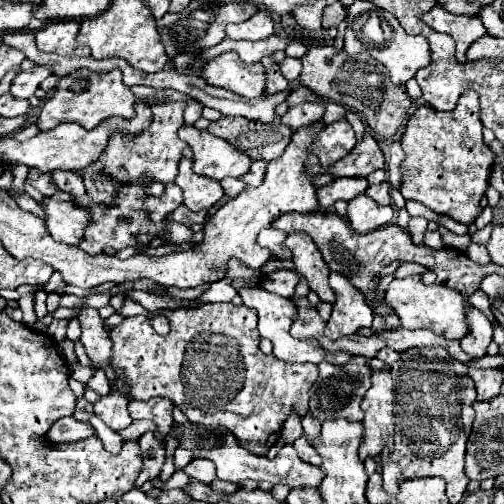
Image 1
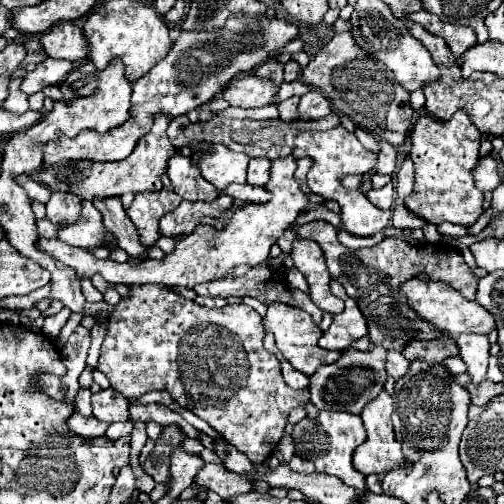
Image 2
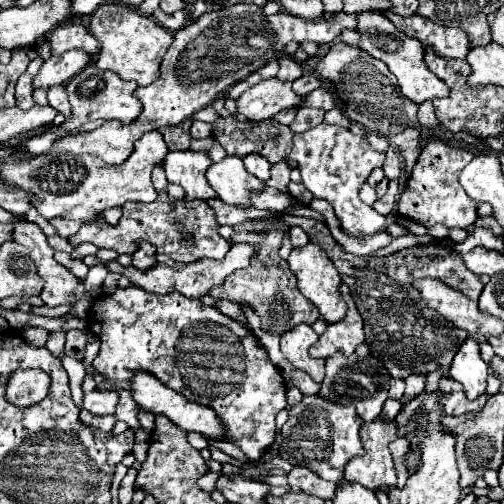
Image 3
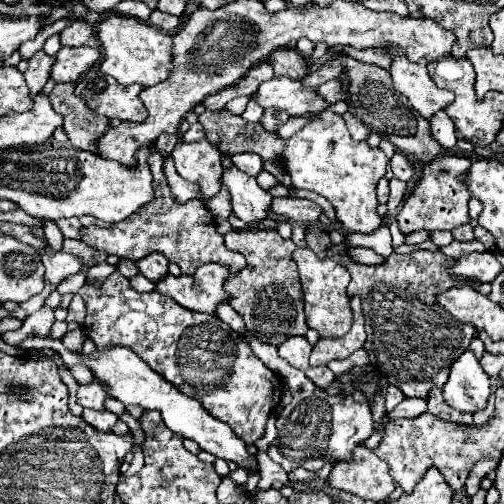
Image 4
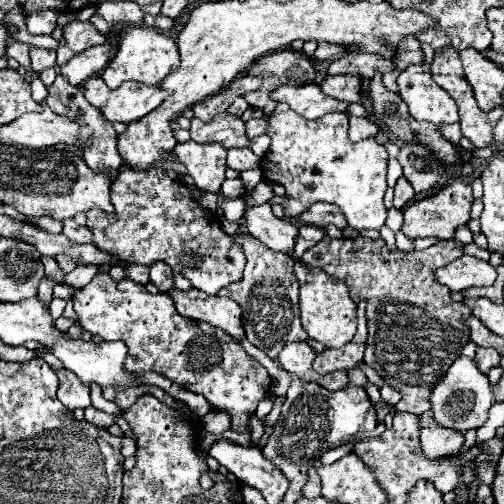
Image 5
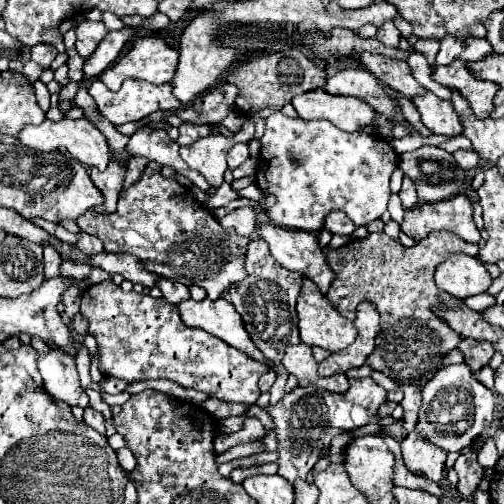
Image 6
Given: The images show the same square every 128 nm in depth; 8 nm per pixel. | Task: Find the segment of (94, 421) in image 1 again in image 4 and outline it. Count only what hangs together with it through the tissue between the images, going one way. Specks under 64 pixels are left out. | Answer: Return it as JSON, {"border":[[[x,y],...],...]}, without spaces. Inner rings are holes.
{"border":[[[40,308],[38,312],[30,314],[22,328],[16,332],[4,332],[2,340],[8,344],[22,344],[28,336],[38,336],[38,338],[48,338],[50,328],[54,324],[54,312],[50,308]]]}

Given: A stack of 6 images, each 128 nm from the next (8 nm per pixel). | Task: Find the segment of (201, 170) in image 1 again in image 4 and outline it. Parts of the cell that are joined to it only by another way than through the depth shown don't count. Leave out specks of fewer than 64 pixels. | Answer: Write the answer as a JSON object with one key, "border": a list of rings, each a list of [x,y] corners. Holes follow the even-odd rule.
{"border":[[[234,164],[222,172],[222,186],[230,192],[232,212],[244,222],[260,222],[268,214],[272,196],[262,190],[254,176],[238,170]]]}

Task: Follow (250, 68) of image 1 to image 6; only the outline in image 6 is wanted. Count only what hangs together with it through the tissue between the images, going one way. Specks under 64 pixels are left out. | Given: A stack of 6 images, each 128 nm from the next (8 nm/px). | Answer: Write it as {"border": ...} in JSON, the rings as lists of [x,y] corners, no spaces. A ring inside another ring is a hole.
{"border":[[[310,90],[292,98],[292,106],[304,120],[330,120],[346,132],[356,132],[364,124],[372,124],[374,108],[362,100],[348,96],[332,96],[324,90]]]}

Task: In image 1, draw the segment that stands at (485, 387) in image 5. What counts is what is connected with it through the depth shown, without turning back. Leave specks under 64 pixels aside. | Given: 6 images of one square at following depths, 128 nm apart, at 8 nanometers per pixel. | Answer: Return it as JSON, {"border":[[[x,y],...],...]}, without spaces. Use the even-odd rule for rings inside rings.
{"border":[[[468,304],[466,324],[468,324],[468,336],[464,336],[460,344],[472,358],[482,358],[486,354],[488,344],[492,342],[492,322],[476,306]]]}

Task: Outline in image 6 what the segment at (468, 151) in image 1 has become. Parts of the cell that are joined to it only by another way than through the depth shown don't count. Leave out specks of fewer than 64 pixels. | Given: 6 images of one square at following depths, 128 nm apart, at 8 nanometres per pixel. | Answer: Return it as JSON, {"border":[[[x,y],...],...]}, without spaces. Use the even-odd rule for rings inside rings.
{"border":[[[458,194],[440,202],[424,202],[406,210],[402,232],[414,240],[424,240],[430,232],[452,232],[462,240],[480,242],[480,230],[472,220],[472,202],[466,194]]]}

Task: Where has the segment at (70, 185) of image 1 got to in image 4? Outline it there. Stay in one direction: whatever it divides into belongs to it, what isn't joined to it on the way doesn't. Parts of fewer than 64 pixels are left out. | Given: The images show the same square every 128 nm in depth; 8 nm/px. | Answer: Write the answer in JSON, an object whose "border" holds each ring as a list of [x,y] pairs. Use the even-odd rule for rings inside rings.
{"border":[[[78,218],[58,220],[56,224],[58,224],[58,228],[62,230],[62,234],[64,234],[66,238],[80,238],[80,228],[82,228],[82,224],[80,224]]]}

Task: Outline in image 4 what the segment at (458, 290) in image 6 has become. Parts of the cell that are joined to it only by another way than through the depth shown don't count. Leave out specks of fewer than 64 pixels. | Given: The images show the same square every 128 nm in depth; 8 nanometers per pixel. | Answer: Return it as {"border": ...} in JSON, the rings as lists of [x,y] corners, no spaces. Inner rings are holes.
{"border":[[[472,252],[468,256],[458,258],[456,266],[452,268],[454,274],[464,278],[476,278],[480,282],[492,282],[500,274],[502,266],[492,252]]]}

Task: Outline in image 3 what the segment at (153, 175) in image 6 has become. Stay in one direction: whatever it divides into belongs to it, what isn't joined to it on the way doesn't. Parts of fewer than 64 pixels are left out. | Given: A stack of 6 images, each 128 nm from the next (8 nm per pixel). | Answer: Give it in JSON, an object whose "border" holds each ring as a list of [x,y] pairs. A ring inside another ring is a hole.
{"border":[[[160,186],[160,194],[158,200],[144,204],[144,202],[128,202],[124,204],[124,216],[120,218],[118,226],[110,226],[106,222],[102,222],[100,216],[96,216],[94,220],[82,224],[80,232],[70,236],[68,242],[72,242],[72,246],[80,246],[84,242],[92,242],[98,248],[110,248],[116,250],[118,254],[132,254],[138,248],[138,242],[150,242],[158,248],[160,254],[170,256],[174,262],[192,262],[198,258],[224,258],[224,254],[228,252],[228,242],[218,234],[218,220],[212,212],[212,208],[204,202],[204,200],[192,200],[192,202],[184,202],[184,200],[174,200],[168,196],[166,186]],[[182,232],[192,232],[190,240],[182,240]]]}

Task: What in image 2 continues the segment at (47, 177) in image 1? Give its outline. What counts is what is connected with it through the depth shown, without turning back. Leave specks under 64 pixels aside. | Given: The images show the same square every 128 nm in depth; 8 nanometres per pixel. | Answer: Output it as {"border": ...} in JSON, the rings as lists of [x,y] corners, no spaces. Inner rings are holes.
{"border":[[[28,174],[18,176],[18,182],[24,186],[24,190],[28,192],[28,198],[30,198],[30,200],[38,200],[38,202],[42,202],[42,204],[48,202],[48,198],[50,198],[50,188],[48,188],[46,184],[36,182],[36,180],[34,180],[32,176],[28,176]]]}

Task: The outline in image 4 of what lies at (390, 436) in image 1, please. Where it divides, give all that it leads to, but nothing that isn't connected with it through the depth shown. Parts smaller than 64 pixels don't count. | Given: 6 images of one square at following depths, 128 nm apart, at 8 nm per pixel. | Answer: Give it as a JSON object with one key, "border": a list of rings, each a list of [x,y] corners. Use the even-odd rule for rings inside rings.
{"border":[[[364,444],[356,448],[352,462],[334,464],[328,476],[328,484],[372,502],[386,500],[394,490],[394,480],[388,474],[388,464],[384,464],[384,460]]]}

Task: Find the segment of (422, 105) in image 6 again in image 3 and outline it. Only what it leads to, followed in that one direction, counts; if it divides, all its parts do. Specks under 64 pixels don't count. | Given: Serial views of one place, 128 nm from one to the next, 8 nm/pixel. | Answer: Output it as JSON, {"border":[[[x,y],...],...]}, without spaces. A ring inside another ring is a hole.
{"border":[[[366,10],[366,12],[358,12],[358,34],[360,34],[360,42],[358,46],[368,52],[374,58],[380,58],[382,62],[388,64],[390,72],[398,78],[400,90],[406,98],[414,100],[416,104],[424,102],[424,100],[434,100],[440,96],[448,96],[448,86],[434,76],[426,62],[424,62],[424,48],[420,44],[420,40],[414,40],[410,36],[406,36],[404,32],[400,32],[384,12],[380,10]]]}

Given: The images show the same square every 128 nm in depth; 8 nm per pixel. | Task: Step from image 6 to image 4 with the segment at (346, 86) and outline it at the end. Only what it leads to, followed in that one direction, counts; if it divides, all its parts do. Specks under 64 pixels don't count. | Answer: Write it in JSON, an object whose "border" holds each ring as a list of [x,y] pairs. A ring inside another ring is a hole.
{"border":[[[330,80],[330,82],[322,84],[322,86],[318,86],[316,92],[318,92],[328,104],[334,104],[334,102],[338,102],[338,100],[344,98],[342,88],[340,88],[340,80]]]}

